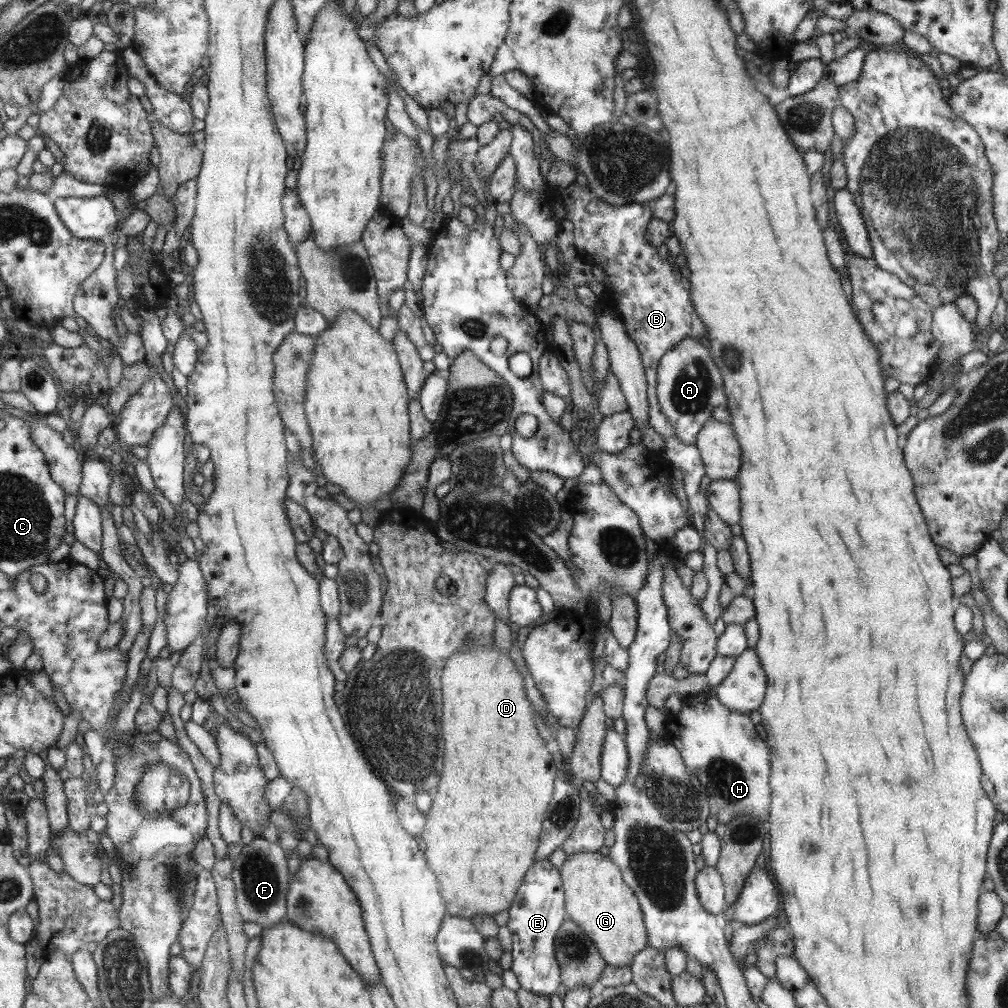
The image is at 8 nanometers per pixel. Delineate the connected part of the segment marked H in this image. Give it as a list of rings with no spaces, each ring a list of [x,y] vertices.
[[[683,697],[683,708],[678,715],[670,716],[664,721],[666,726],[664,740],[671,743],[681,755],[692,774],[700,781],[702,790],[708,796],[710,814],[718,818],[720,824],[728,824],[740,815],[750,815],[758,820],[768,820],[771,804],[771,786],[768,786],[768,776],[771,776],[770,748],[760,740],[754,730],[754,724],[749,715],[726,709],[718,698]]]

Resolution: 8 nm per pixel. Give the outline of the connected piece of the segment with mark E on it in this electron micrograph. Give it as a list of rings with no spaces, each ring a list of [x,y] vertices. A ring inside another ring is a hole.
[[[548,859],[533,865],[527,872],[523,884],[516,893],[515,900],[512,901],[508,909],[508,928],[512,933],[512,965],[511,971],[517,976],[523,990],[541,996],[550,996],[558,990],[561,983],[561,970],[555,955],[555,938],[562,923],[567,918],[565,907],[565,890],[558,868],[554,867]]]

